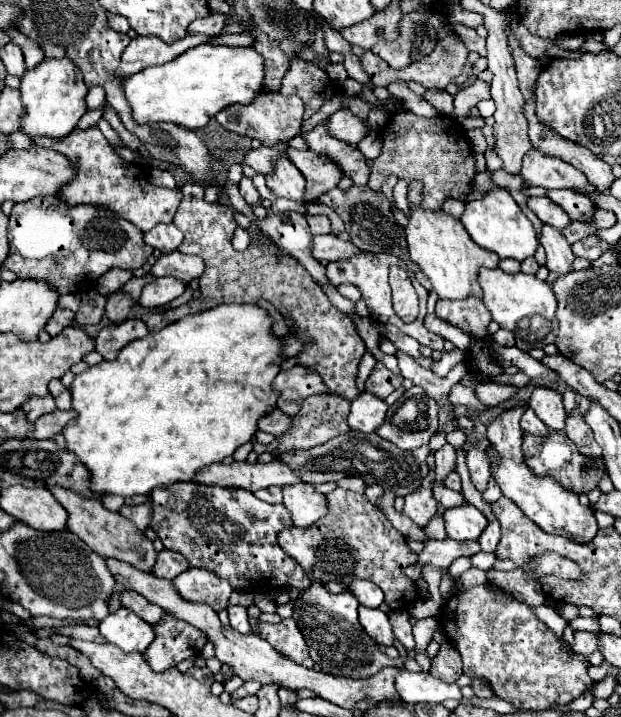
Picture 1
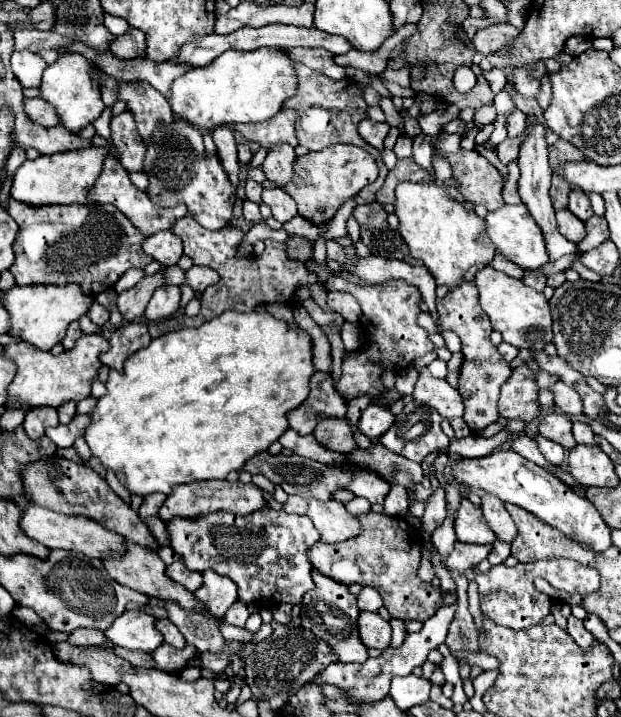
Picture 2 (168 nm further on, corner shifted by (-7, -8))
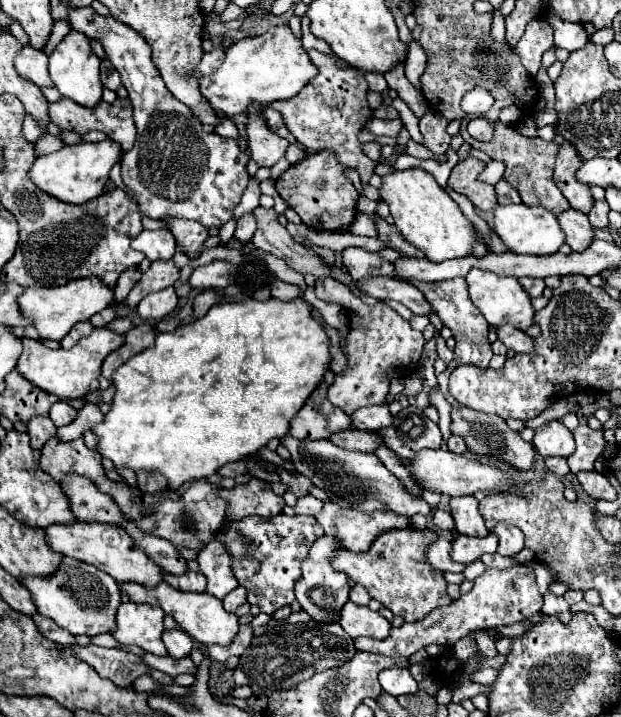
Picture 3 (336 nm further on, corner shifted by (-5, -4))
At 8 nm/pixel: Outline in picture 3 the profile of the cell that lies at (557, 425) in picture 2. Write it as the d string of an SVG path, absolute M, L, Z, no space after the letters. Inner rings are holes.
M551 420L535 430L533 444L541 456L571 456L575 452L575 442L571 430L567 430L559 420Z

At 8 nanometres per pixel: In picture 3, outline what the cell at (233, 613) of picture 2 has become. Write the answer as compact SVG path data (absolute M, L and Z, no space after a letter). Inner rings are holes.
M237 586L233 592L229 592L225 598L223 598L223 606L227 612L235 612L239 606L243 606L247 602L247 594L245 594L245 588L243 586Z

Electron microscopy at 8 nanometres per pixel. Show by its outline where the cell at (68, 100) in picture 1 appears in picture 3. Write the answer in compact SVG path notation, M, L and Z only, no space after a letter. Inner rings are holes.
M71 30L61 40L61 44L55 48L55 52L49 56L49 74L61 96L71 98L73 102L77 102L85 108L93 108L101 102L101 92L103 92L103 86L99 80L99 64L101 64L101 60L91 50L89 38L81 32Z

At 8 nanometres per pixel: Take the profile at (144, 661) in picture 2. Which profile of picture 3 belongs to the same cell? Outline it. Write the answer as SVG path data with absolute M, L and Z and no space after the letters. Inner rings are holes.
M145 654L143 656L143 662L153 668L153 670L159 670L159 672L167 672L169 676L177 676L177 674L183 674L183 672L189 672L189 674L195 674L197 666L193 664L193 660L187 656L183 660L175 660L175 658L169 658L169 656L155 656L155 654Z

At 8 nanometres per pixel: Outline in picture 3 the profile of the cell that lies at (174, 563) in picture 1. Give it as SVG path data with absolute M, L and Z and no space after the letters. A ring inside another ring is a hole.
M187 570L185 574L181 576L175 576L171 572L165 572L163 580L179 590L185 590L185 592L205 592L205 576L201 572L195 572L195 570Z

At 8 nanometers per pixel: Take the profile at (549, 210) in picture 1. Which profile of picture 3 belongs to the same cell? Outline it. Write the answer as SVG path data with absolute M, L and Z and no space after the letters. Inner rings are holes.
M569 208L559 214L559 226L565 232L565 242L571 246L571 250L585 250L585 246L589 246L589 242L593 240L589 218L579 210Z

